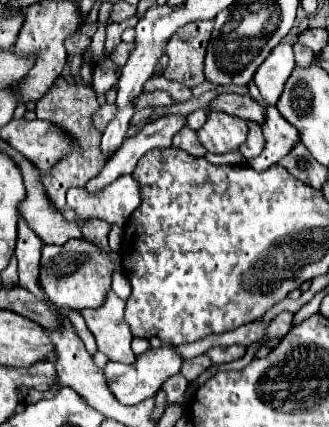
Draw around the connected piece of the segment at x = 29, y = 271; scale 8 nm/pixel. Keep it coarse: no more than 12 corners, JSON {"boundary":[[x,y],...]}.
{"boundary":[[18,219],[20,285],[46,301],[38,285],[40,237]]}

